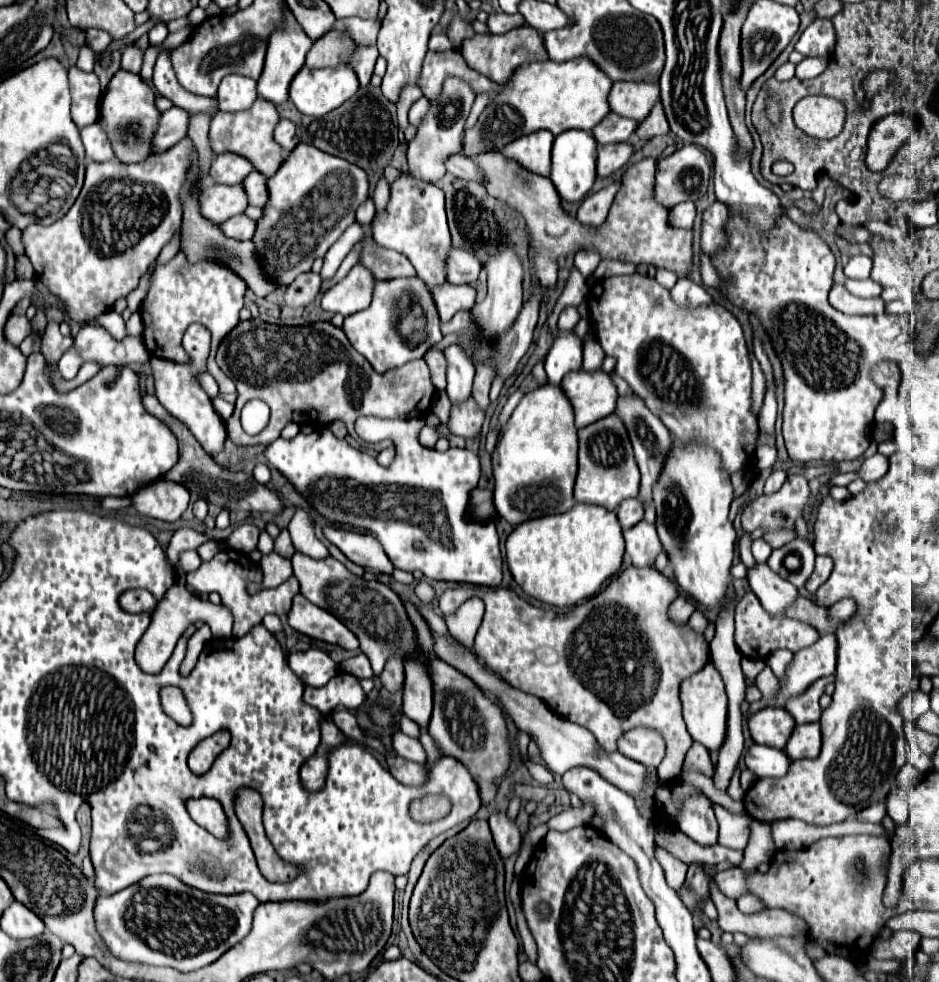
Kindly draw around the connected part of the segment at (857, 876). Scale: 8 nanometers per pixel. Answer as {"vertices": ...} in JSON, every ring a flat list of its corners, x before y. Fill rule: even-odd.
{"vertices":[[852,834,822,838,804,850,778,850,766,874,754,872,746,876,740,868,730,868,716,872,714,880,734,900,748,890,764,900,768,908,782,908,802,916,810,928,810,940,820,944,826,954,858,960,870,950,876,932,898,914,882,904,890,854,890,842,882,836]]}

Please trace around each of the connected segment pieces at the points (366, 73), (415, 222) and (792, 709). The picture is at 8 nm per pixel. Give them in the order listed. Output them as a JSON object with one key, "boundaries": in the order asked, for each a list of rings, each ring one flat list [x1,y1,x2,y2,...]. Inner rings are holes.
{"boundaries":[[[358,46,356,52,352,54,352,70,356,72,360,86,368,86,370,78,372,78,372,70,378,58,378,48,366,48,366,46]],[[400,172,400,176,390,184,388,206,376,214,382,214,382,218,374,218,370,224,376,244,406,254,414,264,416,274,428,286,446,284,446,254,452,250,452,242,446,224,442,190,434,184,414,180,408,172]],[[824,676,824,678,818,678,816,682,812,682,800,696,792,696,788,702,786,702,786,710,794,716,796,724,808,724,808,722,818,722,820,720,820,714,822,714,822,708,818,704,818,698,824,694,824,686,828,682,832,682,834,678,830,676]]]}

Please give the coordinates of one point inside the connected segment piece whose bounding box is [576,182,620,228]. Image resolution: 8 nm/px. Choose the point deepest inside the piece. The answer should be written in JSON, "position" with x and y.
{"position":[593,210]}

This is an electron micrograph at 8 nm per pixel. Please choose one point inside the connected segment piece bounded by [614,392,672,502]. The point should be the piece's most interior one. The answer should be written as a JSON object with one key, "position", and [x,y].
{"position":[651,440]}

